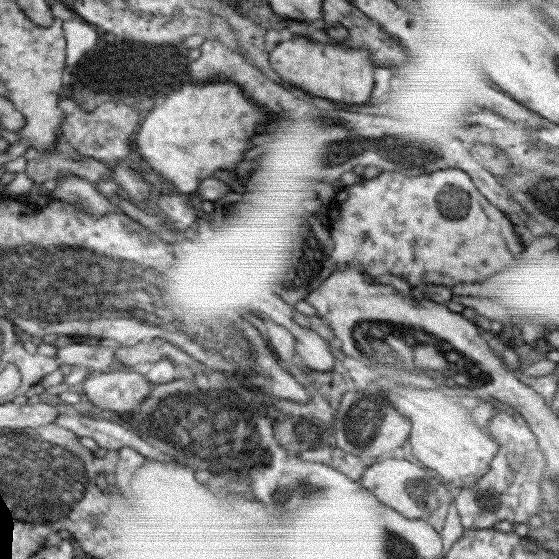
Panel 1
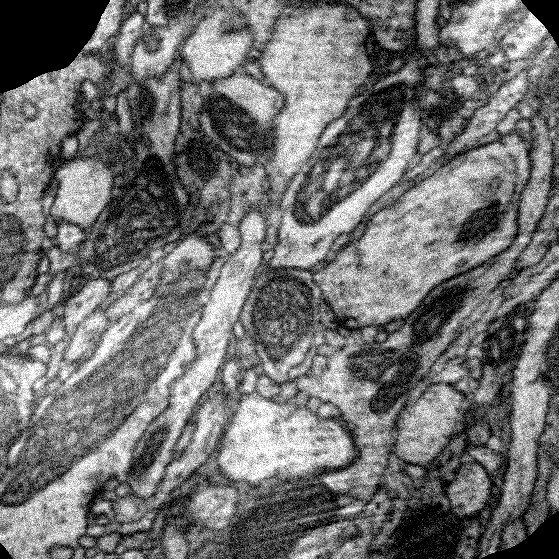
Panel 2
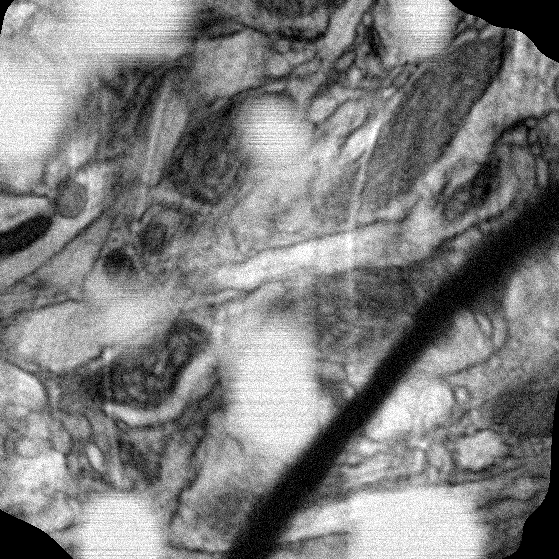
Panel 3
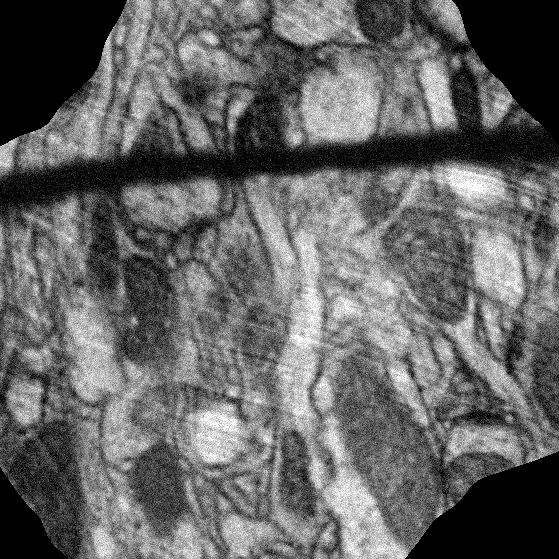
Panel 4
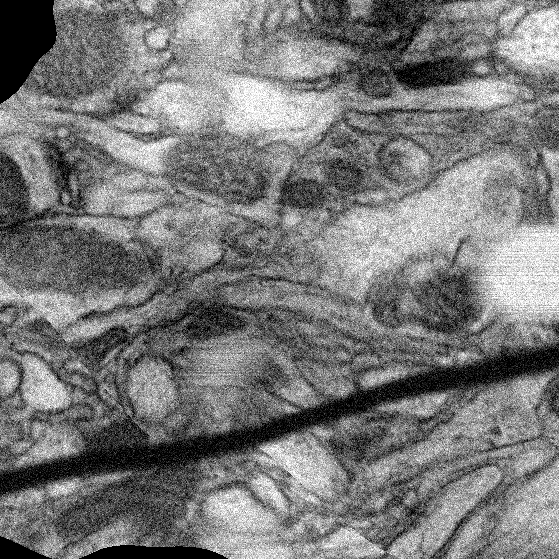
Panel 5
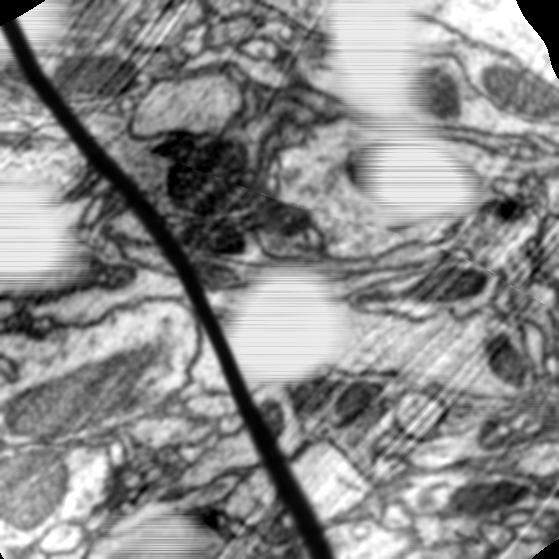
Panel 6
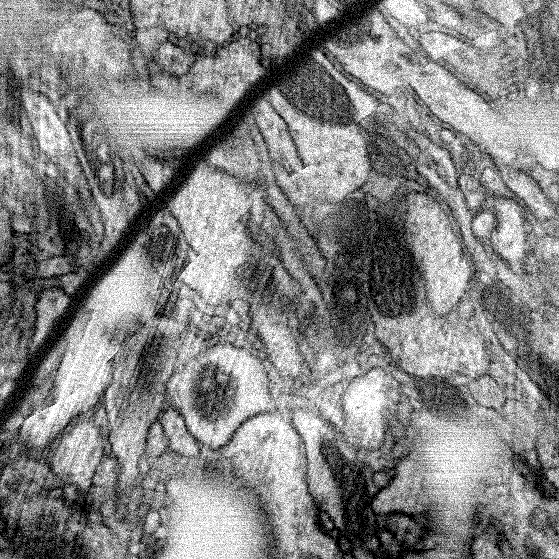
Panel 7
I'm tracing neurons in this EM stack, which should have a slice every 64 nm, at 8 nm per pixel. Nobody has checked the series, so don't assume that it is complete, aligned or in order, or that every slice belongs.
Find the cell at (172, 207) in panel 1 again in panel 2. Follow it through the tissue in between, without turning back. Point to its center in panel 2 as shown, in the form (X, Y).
(231, 374)

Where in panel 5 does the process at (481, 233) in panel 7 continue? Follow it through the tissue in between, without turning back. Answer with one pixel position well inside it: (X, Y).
(265, 487)

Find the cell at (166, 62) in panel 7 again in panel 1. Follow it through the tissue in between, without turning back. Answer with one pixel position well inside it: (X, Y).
(508, 490)

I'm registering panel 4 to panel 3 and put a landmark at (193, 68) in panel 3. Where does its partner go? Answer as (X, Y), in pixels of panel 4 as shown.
(501, 209)

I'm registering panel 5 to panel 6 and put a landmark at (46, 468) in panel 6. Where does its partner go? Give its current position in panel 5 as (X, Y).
(6, 199)

